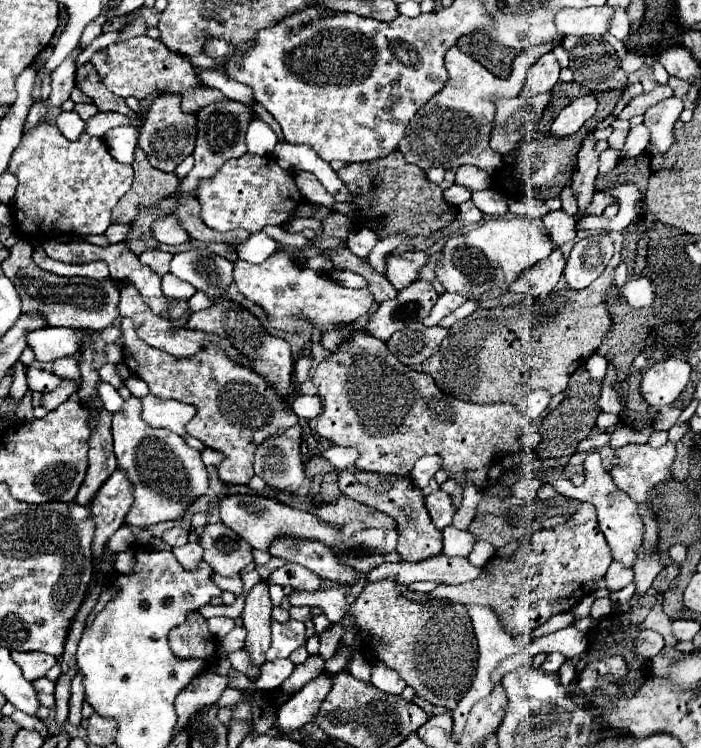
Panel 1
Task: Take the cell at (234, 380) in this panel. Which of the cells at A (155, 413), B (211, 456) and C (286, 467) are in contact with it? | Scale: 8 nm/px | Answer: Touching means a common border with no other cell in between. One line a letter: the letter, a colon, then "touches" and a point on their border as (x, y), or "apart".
A: touches (178, 401)
B: touches (217, 451)
C: touches (268, 440)

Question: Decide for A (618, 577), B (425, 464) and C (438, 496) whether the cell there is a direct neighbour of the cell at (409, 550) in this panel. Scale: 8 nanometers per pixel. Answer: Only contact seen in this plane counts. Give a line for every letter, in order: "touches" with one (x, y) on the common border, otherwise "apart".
A: apart
B: touches (412, 483)
C: touches (430, 516)

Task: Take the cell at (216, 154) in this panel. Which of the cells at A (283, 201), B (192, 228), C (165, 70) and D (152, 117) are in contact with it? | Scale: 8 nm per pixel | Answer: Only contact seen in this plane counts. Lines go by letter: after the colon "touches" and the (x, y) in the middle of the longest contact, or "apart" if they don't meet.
A: touches (217, 171)
B: touches (188, 194)
C: touches (211, 103)
D: touches (197, 132)

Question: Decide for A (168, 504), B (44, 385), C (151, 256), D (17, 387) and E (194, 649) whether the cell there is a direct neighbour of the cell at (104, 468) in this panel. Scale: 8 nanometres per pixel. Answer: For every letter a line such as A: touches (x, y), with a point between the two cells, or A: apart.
A: touches (113, 441)
B: apart
C: apart
D: apart
E: apart

